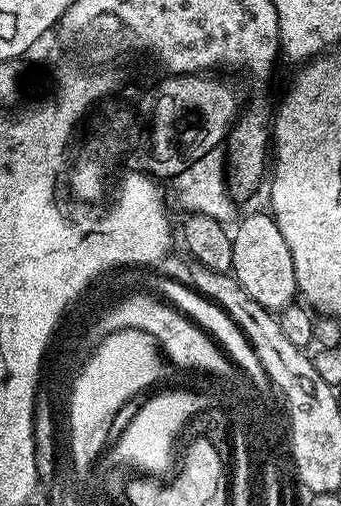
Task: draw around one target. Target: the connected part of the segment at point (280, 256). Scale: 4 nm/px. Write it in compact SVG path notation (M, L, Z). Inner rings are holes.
M270 213L252 214L247 218L240 217L231 234L233 244L233 264L231 273L261 304L261 308L278 312L292 305L297 298L297 276L293 272L293 256L289 252L289 244L285 244L285 236L281 236L281 228L277 228L274 218Z

